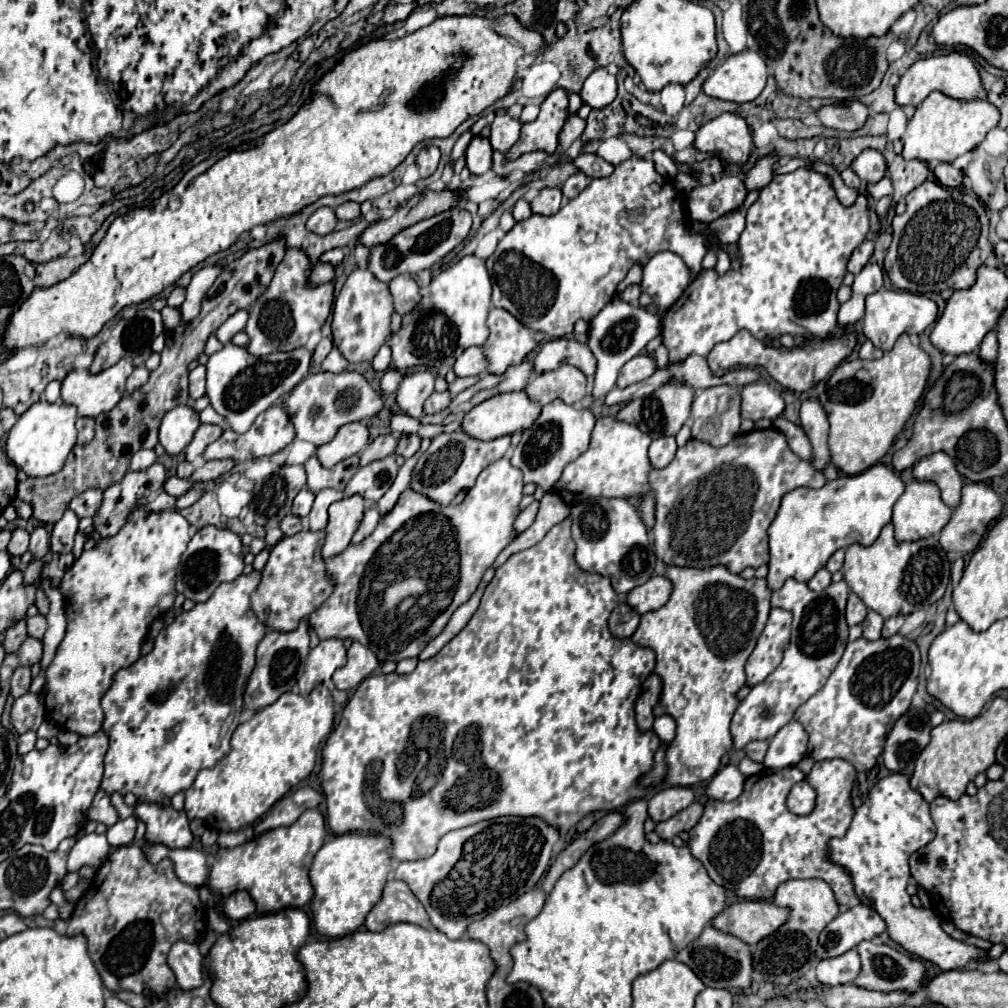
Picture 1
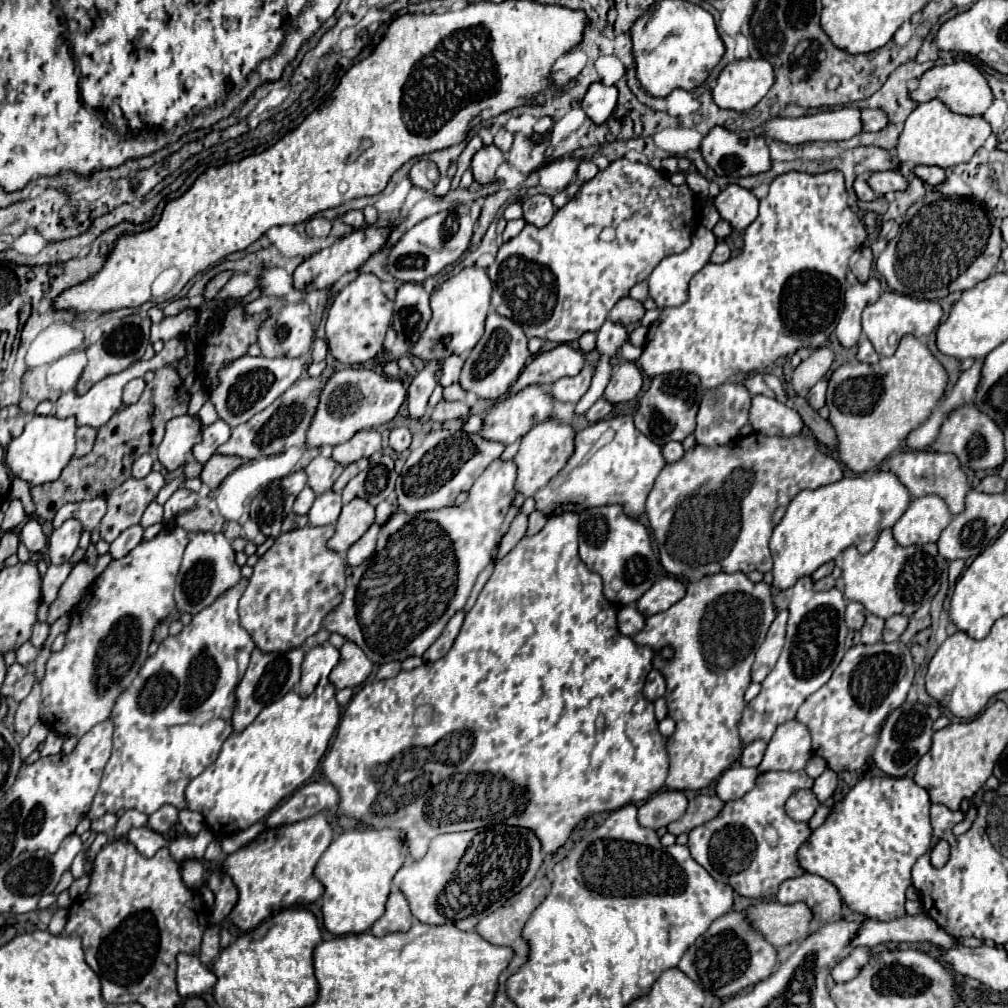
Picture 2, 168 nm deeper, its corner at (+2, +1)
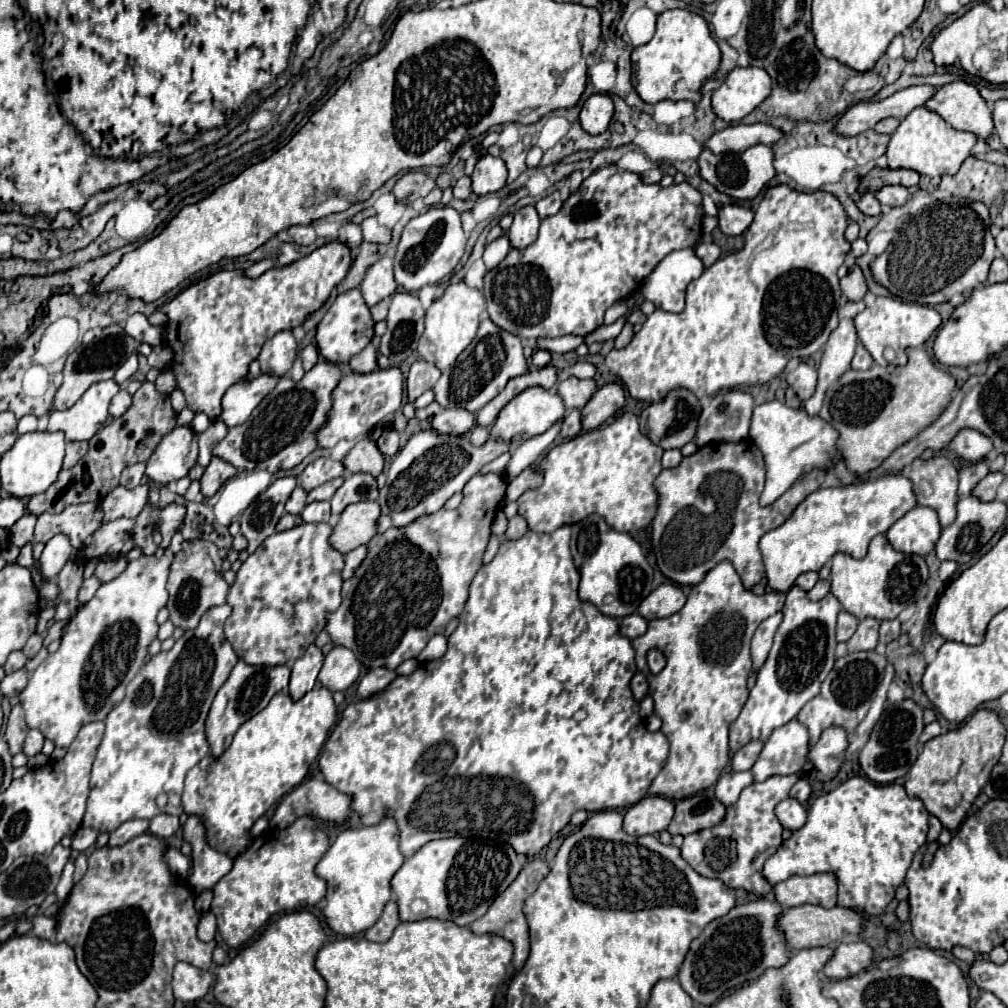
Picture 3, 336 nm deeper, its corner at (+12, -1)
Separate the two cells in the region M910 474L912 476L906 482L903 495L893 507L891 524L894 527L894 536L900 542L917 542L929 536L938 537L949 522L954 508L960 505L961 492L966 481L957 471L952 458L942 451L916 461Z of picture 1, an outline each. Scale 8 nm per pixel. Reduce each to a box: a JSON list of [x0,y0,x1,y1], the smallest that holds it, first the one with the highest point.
[[909,451,966,510],[891,479,953,542]]

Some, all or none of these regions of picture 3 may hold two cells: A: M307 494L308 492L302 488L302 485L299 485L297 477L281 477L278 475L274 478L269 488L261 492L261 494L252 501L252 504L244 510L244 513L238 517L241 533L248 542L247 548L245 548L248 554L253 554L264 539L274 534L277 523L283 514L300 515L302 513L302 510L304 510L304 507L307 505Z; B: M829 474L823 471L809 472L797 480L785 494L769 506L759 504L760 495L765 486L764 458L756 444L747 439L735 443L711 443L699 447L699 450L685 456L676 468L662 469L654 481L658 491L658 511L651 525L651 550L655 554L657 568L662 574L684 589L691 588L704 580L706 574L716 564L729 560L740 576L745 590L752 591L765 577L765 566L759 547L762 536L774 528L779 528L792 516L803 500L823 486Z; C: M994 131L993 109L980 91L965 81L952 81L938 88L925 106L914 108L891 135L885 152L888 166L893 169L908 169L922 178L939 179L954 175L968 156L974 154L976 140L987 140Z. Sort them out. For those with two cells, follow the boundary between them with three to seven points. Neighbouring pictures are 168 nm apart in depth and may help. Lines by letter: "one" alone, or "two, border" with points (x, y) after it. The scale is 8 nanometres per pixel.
A: two, border (298, 485), (291, 491), (284, 504), (285, 512)
B: one
C: two, border (924, 107), (935, 111), (954, 128), (970, 131), (977, 138)

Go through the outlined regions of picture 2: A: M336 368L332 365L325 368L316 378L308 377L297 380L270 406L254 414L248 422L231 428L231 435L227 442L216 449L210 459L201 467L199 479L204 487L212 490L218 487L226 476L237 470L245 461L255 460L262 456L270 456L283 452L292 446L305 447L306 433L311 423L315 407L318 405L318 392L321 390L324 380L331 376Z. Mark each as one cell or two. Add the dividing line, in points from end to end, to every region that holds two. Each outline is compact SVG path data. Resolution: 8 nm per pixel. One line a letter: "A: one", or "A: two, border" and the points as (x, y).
A: two, border (216, 453), (238, 455), (244, 461)

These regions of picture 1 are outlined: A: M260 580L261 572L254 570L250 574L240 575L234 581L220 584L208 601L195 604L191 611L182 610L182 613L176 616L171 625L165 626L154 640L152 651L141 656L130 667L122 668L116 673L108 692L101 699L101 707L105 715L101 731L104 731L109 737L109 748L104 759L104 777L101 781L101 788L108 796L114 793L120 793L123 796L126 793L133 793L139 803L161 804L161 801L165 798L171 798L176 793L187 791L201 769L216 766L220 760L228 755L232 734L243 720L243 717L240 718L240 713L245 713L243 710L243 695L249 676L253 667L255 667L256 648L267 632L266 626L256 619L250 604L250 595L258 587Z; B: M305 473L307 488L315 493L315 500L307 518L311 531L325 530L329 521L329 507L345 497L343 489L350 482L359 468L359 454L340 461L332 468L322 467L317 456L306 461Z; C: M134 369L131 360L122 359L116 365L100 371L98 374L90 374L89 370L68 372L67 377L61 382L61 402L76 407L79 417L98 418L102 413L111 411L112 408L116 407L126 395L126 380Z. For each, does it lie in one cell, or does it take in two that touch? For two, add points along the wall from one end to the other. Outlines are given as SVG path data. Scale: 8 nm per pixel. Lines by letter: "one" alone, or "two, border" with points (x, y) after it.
A: one
B: two, border (342, 491), (327, 487), (322, 488), (315, 494)
C: one

